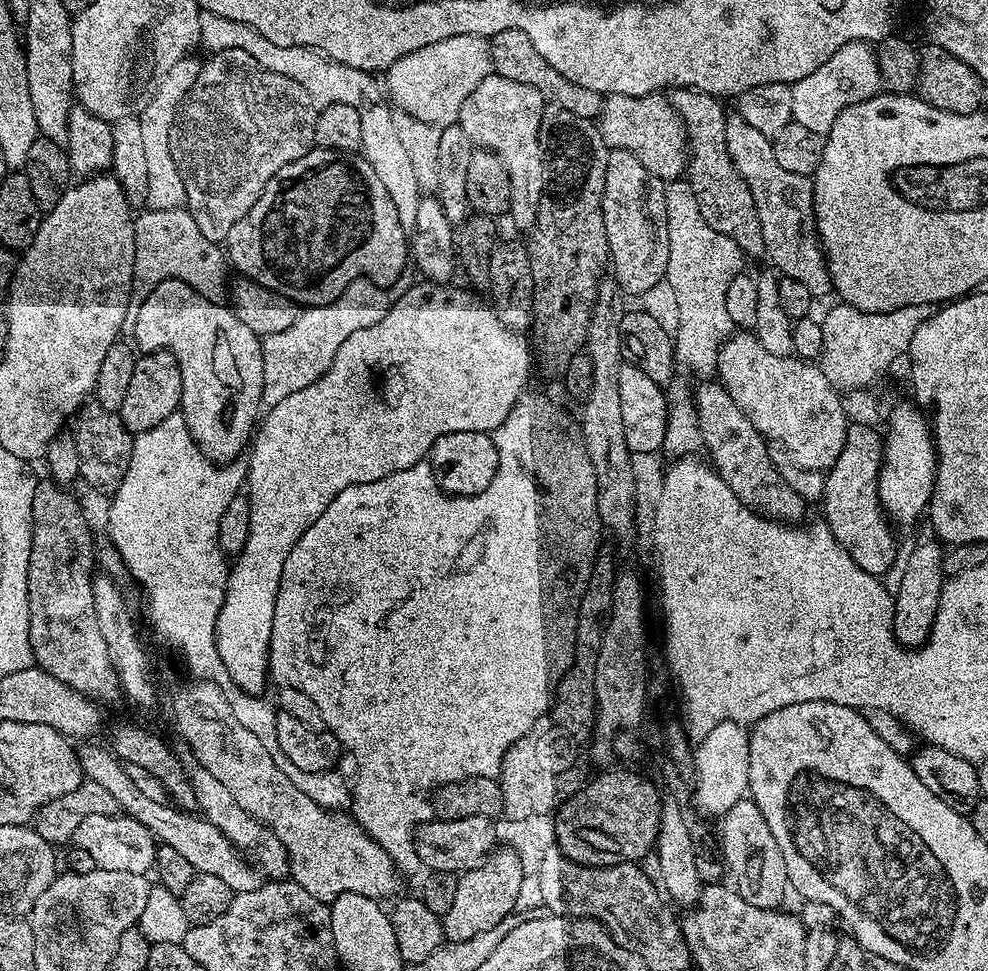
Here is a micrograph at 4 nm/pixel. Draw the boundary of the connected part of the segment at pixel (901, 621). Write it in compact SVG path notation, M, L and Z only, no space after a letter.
M922 542L908 556L898 590L893 599L895 606L892 629L900 644L905 647L920 647L928 640L936 612L940 608L941 591L944 589L944 553L937 542Z

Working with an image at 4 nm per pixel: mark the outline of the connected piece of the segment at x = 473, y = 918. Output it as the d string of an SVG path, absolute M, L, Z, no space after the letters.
M509 846L497 847L473 869L459 873L454 906L450 906L442 918L445 941L466 942L466 938L474 938L475 935L490 930L490 926L498 926L502 918L513 915L523 877L519 856Z

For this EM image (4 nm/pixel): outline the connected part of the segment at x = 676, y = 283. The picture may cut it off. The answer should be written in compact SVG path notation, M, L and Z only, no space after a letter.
M687 179L671 181L664 193L670 234L666 284L672 287L676 316L680 319L680 329L674 332L676 359L683 367L685 364L690 371L701 372L701 377L708 378L716 372L721 346L734 332L730 310L726 310L726 290L730 290L730 282L745 271L746 257L733 240L726 238L726 234L718 234L718 230L702 218L698 198L694 198Z

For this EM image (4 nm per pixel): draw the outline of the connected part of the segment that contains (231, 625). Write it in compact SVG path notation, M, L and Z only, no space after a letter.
M419 282L413 288L408 288L404 296L397 295L392 301L390 310L374 326L366 326L362 330L354 330L342 346L338 346L338 354L334 354L334 362L318 382L310 382L303 390L297 390L295 394L289 394L282 398L282 402L271 405L263 413L258 427L250 441L250 451L246 456L248 466L248 478L246 481L246 495L250 506L250 538L246 538L246 546L242 546L239 556L231 561L228 570L228 585L222 602L222 608L216 622L216 645L220 661L226 666L232 683L242 691L252 696L259 696L270 684L268 675L268 647L270 646L270 634L274 626L274 602L278 598L278 586L282 582L282 566L286 566L286 558L290 558L290 550L322 518L326 506L342 494L342 490L353 488L355 484L362 482L378 482L378 478L386 478L386 474L394 474L398 470L406 470L410 466L421 463L431 453L434 442L446 434L454 434L462 430L471 432L487 432L491 434L495 428L500 428L502 422L506 422L506 414L525 395L528 384L528 375L534 372L534 356L530 351L530 344L524 341L525 337L514 334L506 326L500 324L496 316L496 309L484 304L479 300L479 295L473 294L467 287L451 288L448 282Z

